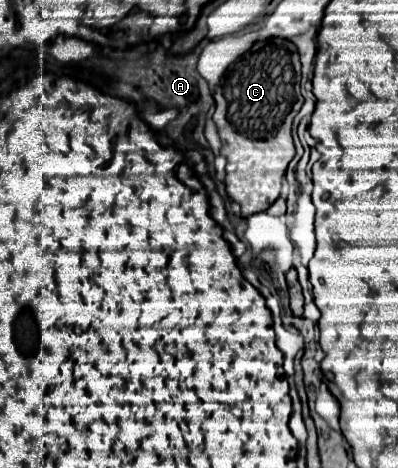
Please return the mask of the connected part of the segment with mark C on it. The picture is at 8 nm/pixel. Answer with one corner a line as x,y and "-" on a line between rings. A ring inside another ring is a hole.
270,39
256,45
242,59
238,59
224,81
214,93
216,111
212,115
218,135
222,141
220,155
226,157
226,193
232,201
240,205
240,215
250,217
254,213
266,211
278,197
282,189
282,179
288,163
294,159
292,143
292,119
300,111
304,99
300,95
300,57
294,43
286,39

